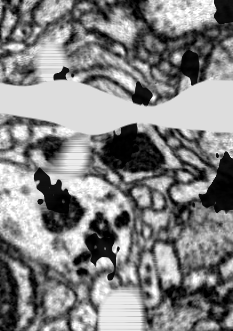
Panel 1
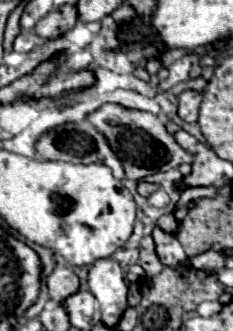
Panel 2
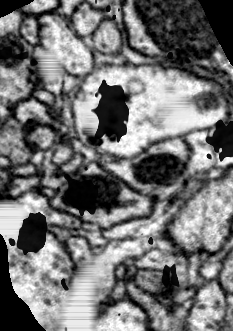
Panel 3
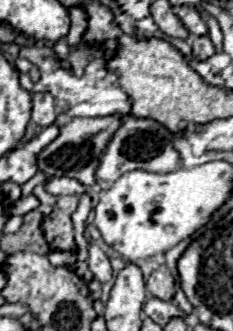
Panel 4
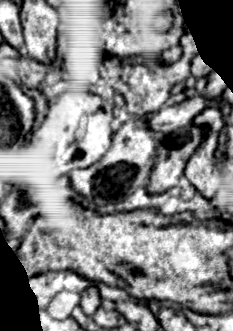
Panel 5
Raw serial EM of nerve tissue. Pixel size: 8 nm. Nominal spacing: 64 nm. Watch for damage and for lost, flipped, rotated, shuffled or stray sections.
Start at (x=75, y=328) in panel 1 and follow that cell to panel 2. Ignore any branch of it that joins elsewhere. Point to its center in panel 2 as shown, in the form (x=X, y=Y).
(x=81, y=306)

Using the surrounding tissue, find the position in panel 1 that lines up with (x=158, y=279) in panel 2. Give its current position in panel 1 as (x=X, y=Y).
(x=158, y=309)

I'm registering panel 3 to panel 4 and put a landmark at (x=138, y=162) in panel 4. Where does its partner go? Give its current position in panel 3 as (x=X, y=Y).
(x=138, y=158)

